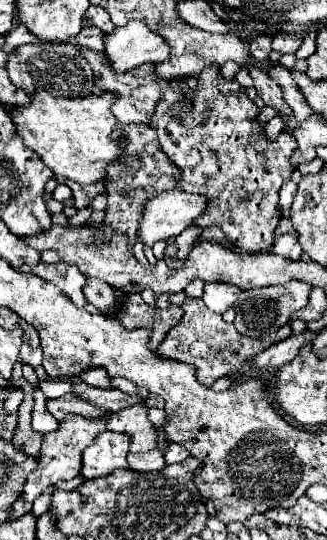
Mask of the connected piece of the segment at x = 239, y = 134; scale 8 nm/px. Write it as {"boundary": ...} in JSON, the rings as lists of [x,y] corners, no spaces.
{"boundary":[[[206,66],[198,74],[198,84],[190,94],[186,84],[176,82],[172,88],[162,90],[162,98],[158,100],[156,112],[150,120],[150,126],[158,132],[164,154],[170,158],[170,162],[174,162],[174,166],[182,170],[180,188],[190,194],[208,198],[208,206],[194,220],[194,226],[218,226],[238,250],[250,254],[266,252],[274,244],[274,230],[280,222],[280,212],[276,210],[278,190],[284,182],[288,182],[292,174],[288,158],[296,148],[296,140],[290,132],[282,132],[282,136],[278,136],[276,140],[266,138],[264,124],[256,122],[258,114],[260,108],[246,96],[244,88],[236,80],[222,80],[218,66]]]}

